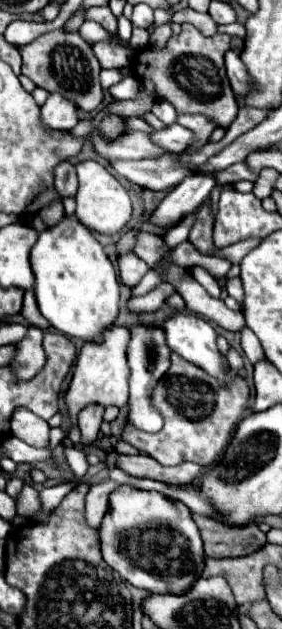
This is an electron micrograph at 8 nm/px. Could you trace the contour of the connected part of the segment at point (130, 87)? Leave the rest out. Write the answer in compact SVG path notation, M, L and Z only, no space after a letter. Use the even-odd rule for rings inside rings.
M123 79L119 85L113 85L109 93L117 99L137 99L139 97L139 81L137 79Z

